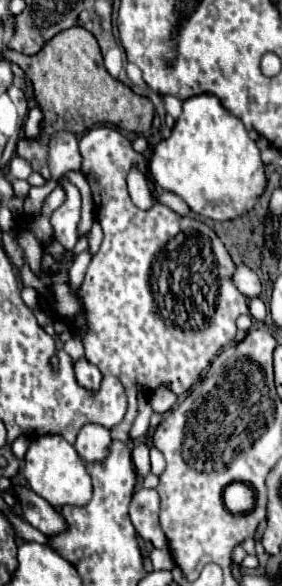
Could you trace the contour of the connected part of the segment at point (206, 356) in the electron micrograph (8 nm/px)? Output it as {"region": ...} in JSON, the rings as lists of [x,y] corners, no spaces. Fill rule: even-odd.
{"region":[[[94,127],[94,129],[90,129],[90,131],[80,139],[80,155],[82,155],[82,173],[84,173],[84,177],[88,179],[88,185],[90,185],[90,189],[92,189],[92,201],[94,201],[94,209],[96,209],[96,211],[94,211],[94,213],[96,213],[95,218],[100,223],[102,231],[104,231],[104,239],[102,239],[100,251],[93,255],[92,261],[90,261],[90,265],[88,265],[88,271],[86,271],[86,277],[84,277],[82,287],[80,287],[78,293],[76,293],[76,291],[70,287],[70,283],[68,283],[68,267],[70,267],[70,263],[68,263],[68,265],[60,265],[60,263],[56,263],[52,257],[44,257],[44,273],[46,273],[46,277],[36,277],[36,275],[30,271],[28,265],[24,265],[24,267],[20,269],[20,277],[22,277],[22,283],[24,283],[24,285],[30,285],[30,287],[34,287],[34,289],[40,293],[42,303],[48,303],[48,305],[50,305],[50,311],[52,311],[56,317],[64,317],[70,325],[80,325],[80,323],[84,323],[84,321],[88,323],[88,333],[86,333],[84,339],[82,339],[82,341],[84,341],[84,349],[86,349],[86,359],[88,359],[90,363],[94,363],[104,375],[110,373],[110,375],[118,377],[118,379],[122,381],[124,389],[126,389],[126,395],[128,395],[128,411],[126,411],[126,417],[124,417],[124,421],[122,421],[120,425],[116,425],[110,433],[112,433],[112,439],[118,439],[118,441],[128,443],[128,441],[130,441],[130,427],[132,427],[132,423],[134,423],[134,419],[136,419],[136,411],[138,411],[138,409],[136,409],[136,387],[138,387],[138,385],[144,385],[146,391],[154,391],[158,385],[168,383],[170,389],[172,389],[176,395],[186,393],[186,391],[198,381],[198,377],[202,375],[202,371],[210,367],[210,363],[212,363],[212,359],[218,355],[218,351],[220,351],[226,343],[230,343],[230,341],[234,339],[234,335],[236,335],[236,319],[240,317],[240,313],[248,313],[248,305],[246,305],[246,297],[244,297],[244,295],[234,287],[234,283],[232,283],[232,273],[234,273],[234,267],[236,267],[236,265],[234,265],[234,261],[230,259],[230,255],[228,255],[226,247],[222,245],[222,241],[216,237],[216,233],[214,233],[208,225],[204,225],[204,223],[200,223],[200,221],[196,221],[196,219],[192,219],[192,217],[182,217],[182,215],[174,213],[170,207],[164,207],[164,205],[158,203],[158,201],[156,201],[150,209],[146,209],[146,211],[138,209],[138,207],[132,203],[132,199],[130,199],[130,195],[128,195],[128,189],[126,189],[126,177],[128,177],[128,171],[130,171],[134,165],[136,165],[136,167],[146,176],[148,186],[153,195],[157,196],[157,193],[154,182],[147,177],[147,160],[144,159],[142,153],[136,153],[136,151],[132,149],[132,143],[130,143],[130,139],[128,139],[126,135],[122,135],[118,129],[112,129],[112,127]],[[46,285],[48,285],[50,291],[52,291],[52,299],[44,297],[44,287],[46,287]]]}

